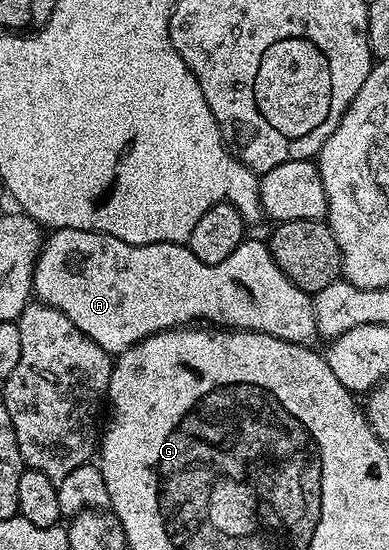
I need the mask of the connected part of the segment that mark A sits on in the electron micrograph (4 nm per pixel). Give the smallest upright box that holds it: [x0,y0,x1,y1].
[33,229,317,355]

